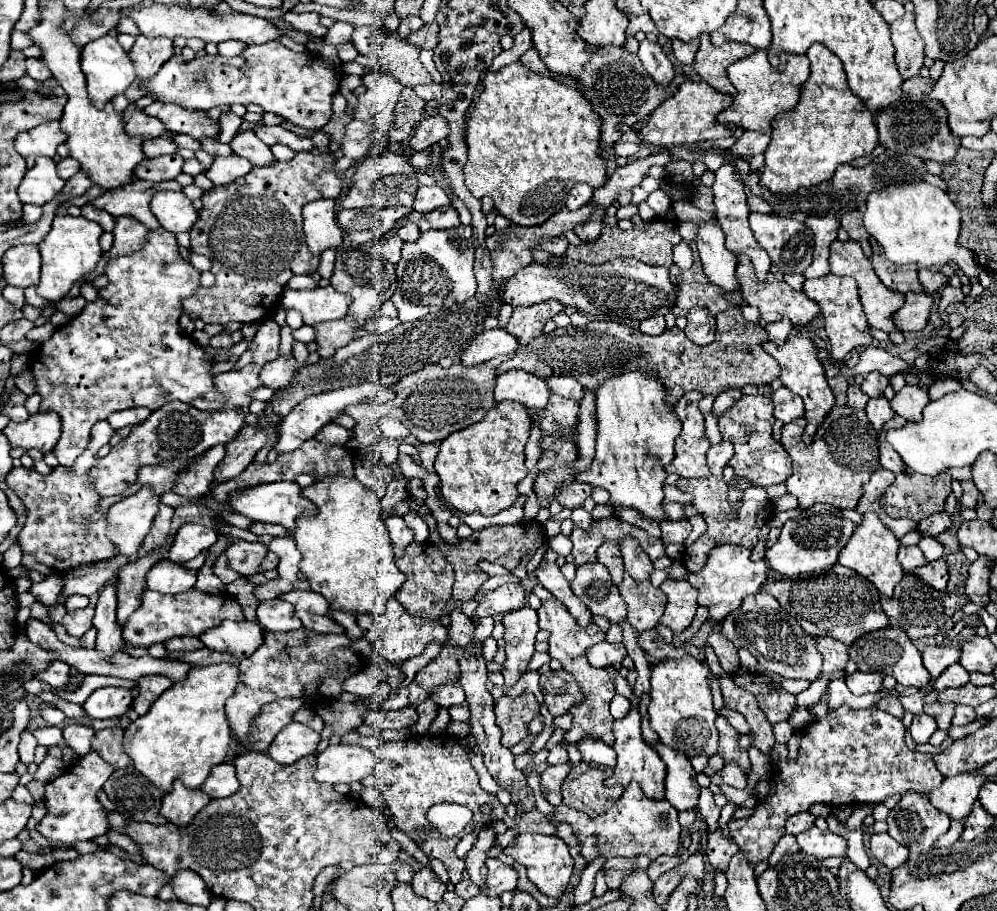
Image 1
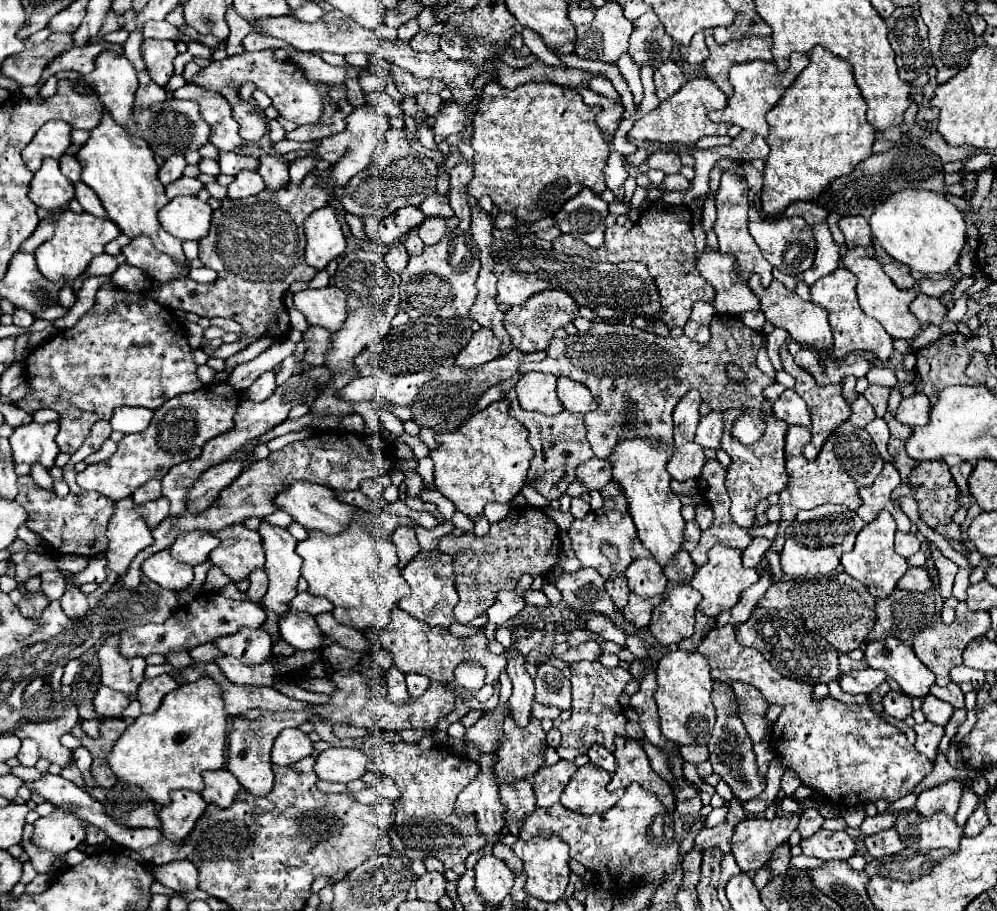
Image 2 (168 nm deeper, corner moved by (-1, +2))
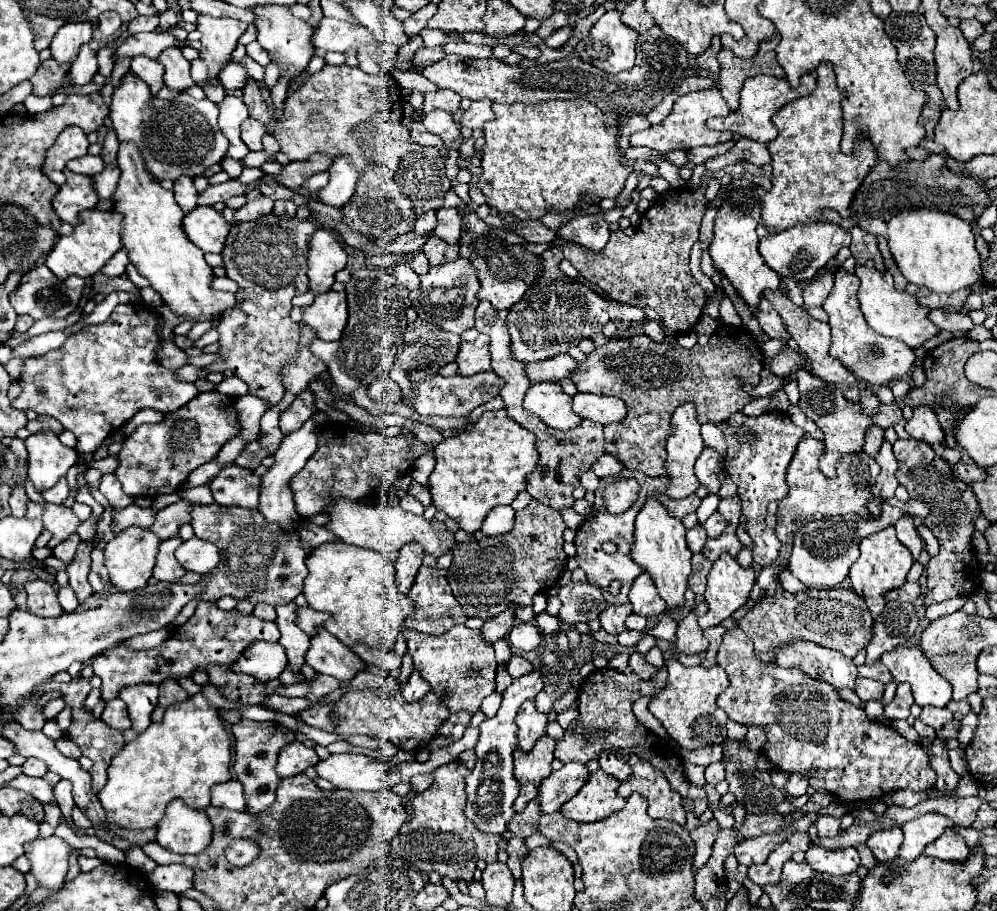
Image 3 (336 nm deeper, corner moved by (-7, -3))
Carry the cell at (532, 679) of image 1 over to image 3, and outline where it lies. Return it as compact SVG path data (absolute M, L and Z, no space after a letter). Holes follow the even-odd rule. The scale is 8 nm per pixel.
M455 626L439 636L421 634L407 628L403 632L407 636L407 652L413 656L415 668L431 684L431 692L447 702L449 712L479 712L481 700L496 689L498 667L493 646L481 640L481 632L467 626Z

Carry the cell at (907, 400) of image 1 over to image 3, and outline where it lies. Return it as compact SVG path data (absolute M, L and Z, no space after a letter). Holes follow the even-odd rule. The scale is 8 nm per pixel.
M915 408L913 410L913 418L905 424L905 430L911 434L911 438L927 442L931 446L945 444L945 434L941 430L941 424L937 422L937 416L931 408Z

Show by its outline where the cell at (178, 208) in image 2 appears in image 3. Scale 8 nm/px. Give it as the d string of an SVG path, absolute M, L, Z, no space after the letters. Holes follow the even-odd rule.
M197 206L185 216L183 228L189 240L193 240L193 244L197 244L203 252L221 254L231 224L211 206Z

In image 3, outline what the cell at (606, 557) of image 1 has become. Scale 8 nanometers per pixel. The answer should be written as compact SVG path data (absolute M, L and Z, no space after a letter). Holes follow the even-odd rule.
M623 604L623 606L607 606L607 610L599 616L601 626L605 628L605 632L617 636L625 630L625 618L631 614L631 604Z

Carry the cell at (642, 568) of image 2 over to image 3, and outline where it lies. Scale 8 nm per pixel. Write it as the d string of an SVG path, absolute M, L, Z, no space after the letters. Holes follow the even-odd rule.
M645 572L633 582L633 588L629 592L629 602L633 606L633 612L639 616L659 616L667 610L667 604L657 596L657 588L653 588L653 580L645 576Z

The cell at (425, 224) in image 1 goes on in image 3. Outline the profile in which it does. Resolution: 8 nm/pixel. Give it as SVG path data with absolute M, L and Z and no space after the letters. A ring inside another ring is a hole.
M431 236L425 244L423 244L423 254L427 256L429 264L431 266L441 266L441 264L447 264L447 262L453 262L459 252L457 252L457 244L445 244L441 238L437 236Z

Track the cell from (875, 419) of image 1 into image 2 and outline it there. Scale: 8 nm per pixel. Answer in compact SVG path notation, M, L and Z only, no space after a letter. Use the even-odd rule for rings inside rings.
M875 417L873 421L869 421L869 423L865 425L865 429L867 429L867 431L869 431L869 435L873 437L873 441L875 441L875 445L877 445L877 451L881 453L883 461L891 461L891 457L889 457L889 453L887 453L889 427L887 427L885 419L883 419L883 417Z

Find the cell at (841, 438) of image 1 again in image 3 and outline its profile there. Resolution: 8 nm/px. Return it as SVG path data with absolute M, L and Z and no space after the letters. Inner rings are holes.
M805 437L805 440L799 442L797 452L789 464L787 470L787 484L789 484L789 492L787 496L779 502L779 510L777 510L777 528L775 534L781 540L781 552L779 552L779 560L775 560L775 566L763 568L757 576L755 582L755 592L753 598L755 602L761 600L761 596L769 596L775 592L777 588L777 572L779 566L783 564L789 556L791 556L791 546L793 546L793 534L805 526L811 520L821 520L821 518L833 518L833 516L843 516L843 514L857 514L861 518L869 518L869 510L867 510L867 502L871 500L871 486L875 484L875 478L879 474L877 462L865 454L849 454L841 460L841 464L837 466L837 478L827 478L825 474L821 474L819 469L819 459L825 450L824 443L811 437Z

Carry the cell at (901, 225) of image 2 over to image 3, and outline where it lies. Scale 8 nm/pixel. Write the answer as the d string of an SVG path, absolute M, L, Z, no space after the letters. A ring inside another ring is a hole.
M937 210L901 212L889 220L887 242L889 242L897 268L911 284L925 286L931 292L955 292L961 288L969 288L981 280L981 260L979 260L979 252L975 248L975 236L971 232L971 226L953 214L937 212Z

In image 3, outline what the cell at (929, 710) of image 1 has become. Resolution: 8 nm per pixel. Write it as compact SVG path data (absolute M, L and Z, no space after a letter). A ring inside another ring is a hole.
M925 706L923 710L921 710L921 716L919 716L919 720L923 722L923 724L927 724L927 726L931 726L931 728L941 728L941 724L945 724L945 722L949 722L953 718L953 714L947 710L947 708L935 708L935 706Z

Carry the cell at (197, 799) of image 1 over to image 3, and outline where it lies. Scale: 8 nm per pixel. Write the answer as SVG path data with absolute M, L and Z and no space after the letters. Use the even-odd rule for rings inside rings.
M173 800L167 808L163 818L157 822L157 844L177 852L177 854L199 854L203 852L209 842L211 842L211 822L205 816L203 810L191 810L189 806L185 806L183 800Z

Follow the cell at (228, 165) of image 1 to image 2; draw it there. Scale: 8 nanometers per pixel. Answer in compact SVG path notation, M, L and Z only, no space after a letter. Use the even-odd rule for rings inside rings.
M249 169L239 171L233 179L233 183L227 185L231 199L243 199L243 197L249 197L249 195L255 195L263 187L265 187L265 183L263 183L261 175L257 171L249 171Z

